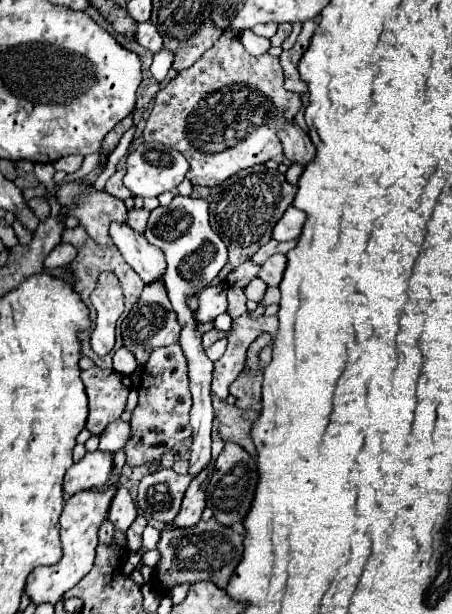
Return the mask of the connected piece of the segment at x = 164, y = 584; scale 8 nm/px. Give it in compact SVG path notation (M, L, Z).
M216 519L200 521L194 527L164 527L160 531L160 541L156 545L160 551L160 561L156 565L156 575L150 585L158 595L170 595L172 589L180 583L198 583L212 581L218 587L226 587L230 577L236 571L236 565L242 559L244 537L228 527L216 523Z

